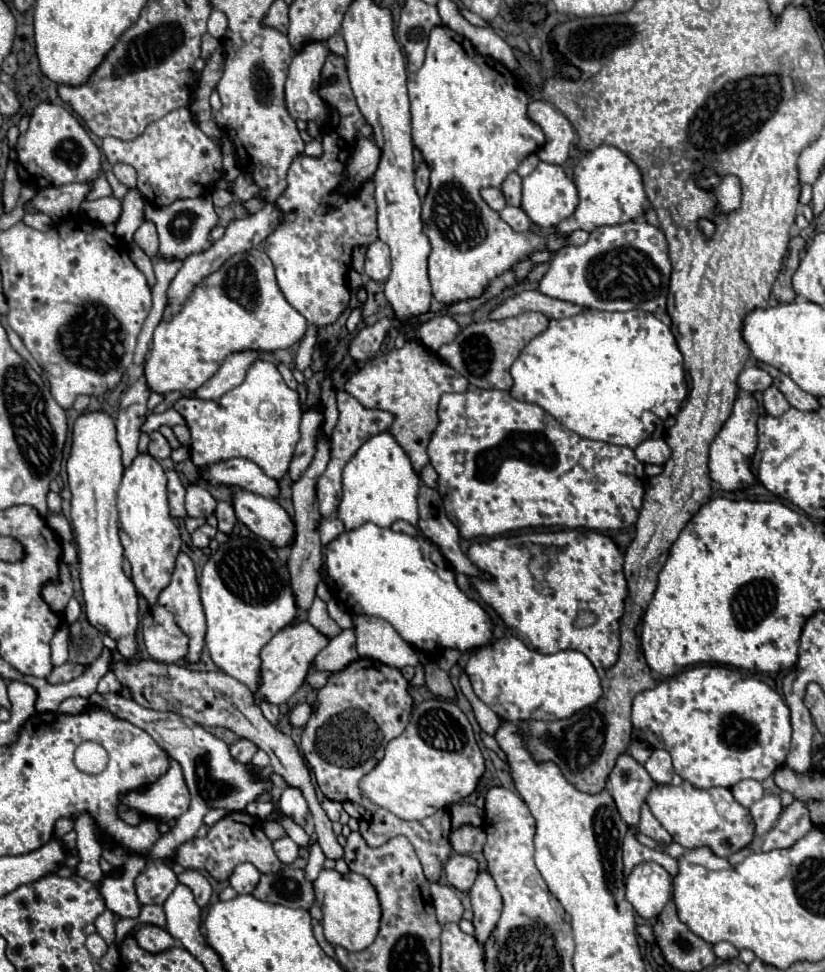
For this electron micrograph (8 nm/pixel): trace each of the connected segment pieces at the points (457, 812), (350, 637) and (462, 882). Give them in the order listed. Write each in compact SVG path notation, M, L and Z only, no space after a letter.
M470 803L452 805L452 829L462 827L464 823L472 823L474 827L484 825L484 809Z
M344 629L340 635L330 639L330 643L316 655L312 671L328 671L328 673L344 671L348 663L354 663L358 659L354 643L356 643L354 629Z
M452 855L444 867L446 879L458 891L468 891L478 875L478 861L470 855Z

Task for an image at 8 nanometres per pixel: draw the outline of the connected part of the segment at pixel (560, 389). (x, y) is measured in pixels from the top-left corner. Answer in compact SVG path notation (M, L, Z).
M584 309L580 315L568 317L568 319L552 319L550 327L536 335L520 353L520 357L514 361L512 369L512 379L514 385L510 389L510 395L518 401L526 401L526 403L536 403L540 405L544 411L548 411L556 421L560 421L564 427L568 427L570 431L578 433L580 437L592 439L592 441L604 441L604 443L612 443L612 445L624 445L630 449L636 449L644 439L652 439L662 431L662 425L668 417L676 415L682 407L682 401L688 395L686 389L686 379L684 379L684 367L682 367L682 355L676 343L676 337L672 335L670 327L664 325L658 317L654 317L648 311L624 311L624 313L608 313L608 311L596 311L596 309Z

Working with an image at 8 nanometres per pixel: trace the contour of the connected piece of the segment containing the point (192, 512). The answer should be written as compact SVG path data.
M190 485L186 491L188 517L210 517L214 515L216 499L200 485Z

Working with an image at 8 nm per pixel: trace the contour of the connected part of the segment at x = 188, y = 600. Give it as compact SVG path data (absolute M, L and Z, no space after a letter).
M180 553L178 559L176 559L176 569L172 573L172 581L170 585L160 593L158 597L158 603L162 607L166 607L174 619L176 619L176 625L188 635L190 639L190 647L188 647L188 655L186 655L186 663L198 663L200 661L200 655L202 655L202 649L204 649L204 635L206 635L206 617L204 617L204 611L202 611L202 603L200 603L200 595L198 595L198 581L196 581L196 571L194 571L194 563L192 559L186 555L186 553Z

